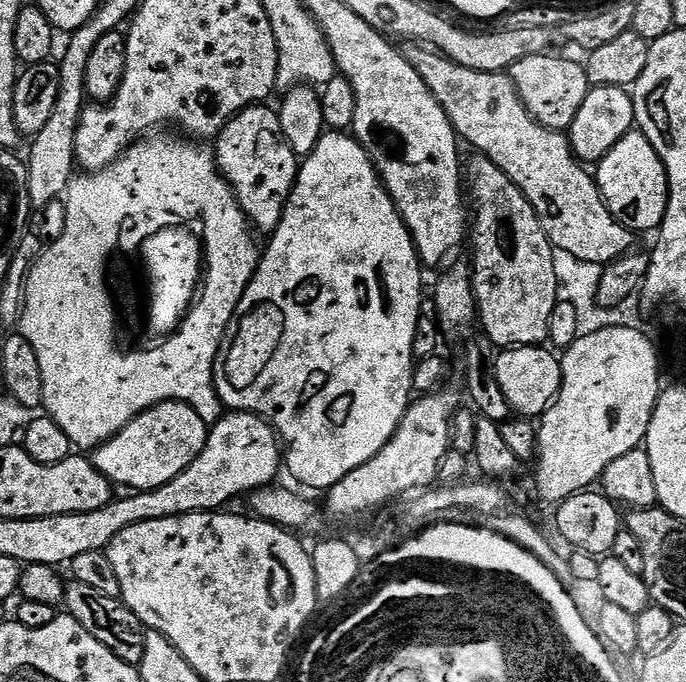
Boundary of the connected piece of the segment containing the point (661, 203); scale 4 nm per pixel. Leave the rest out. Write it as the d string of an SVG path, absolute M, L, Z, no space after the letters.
M639 130L627 132L622 142L598 161L597 168L600 169L596 172L595 187L620 225L633 234L652 232L663 225L668 205L668 175L654 146Z

